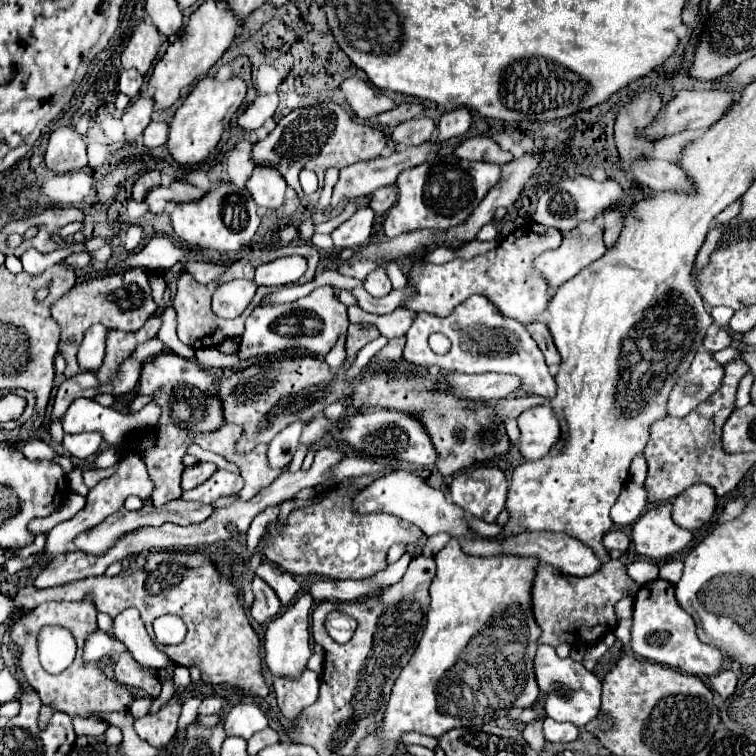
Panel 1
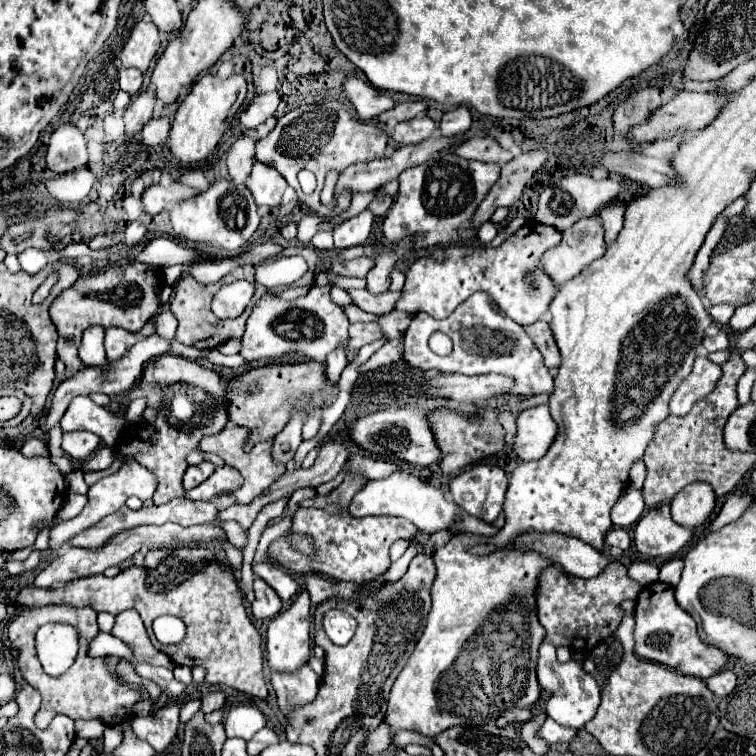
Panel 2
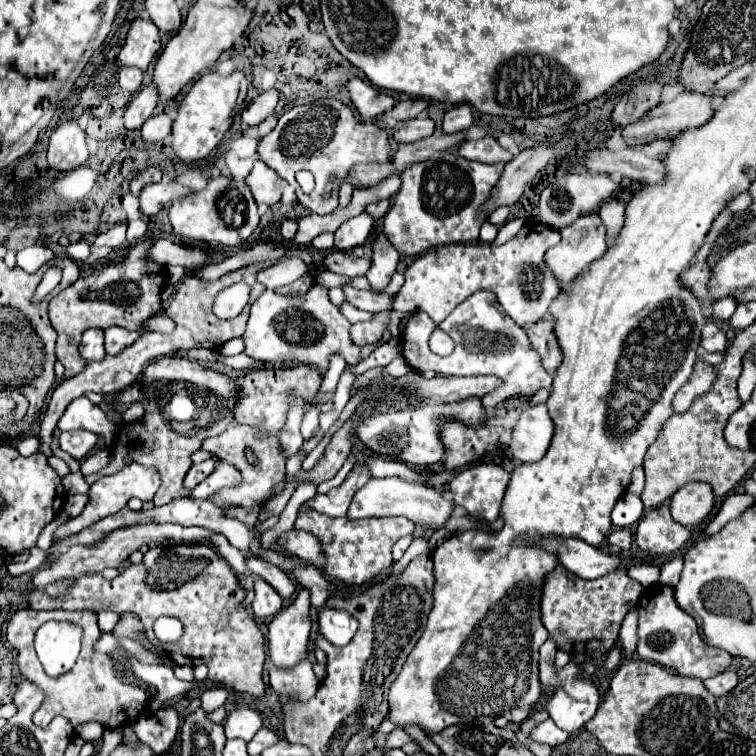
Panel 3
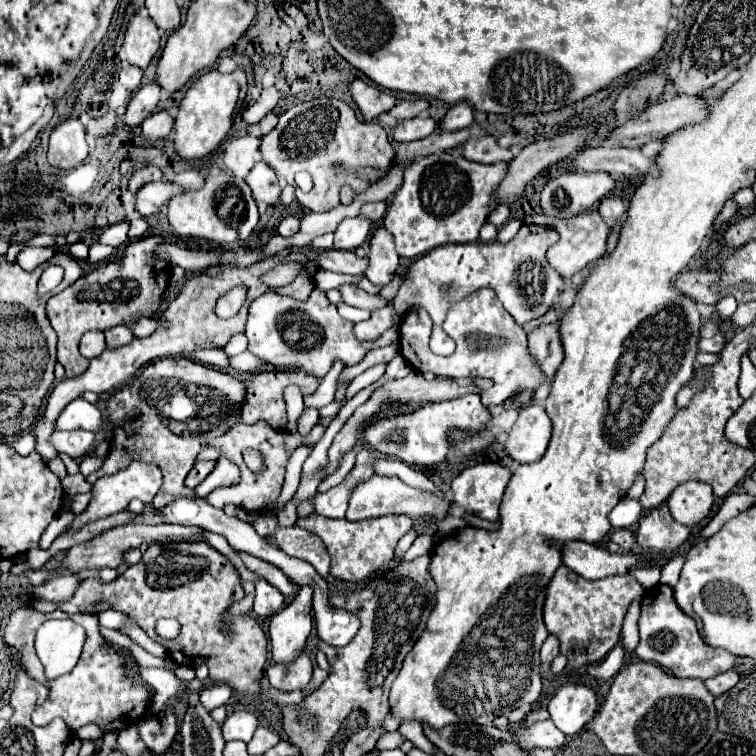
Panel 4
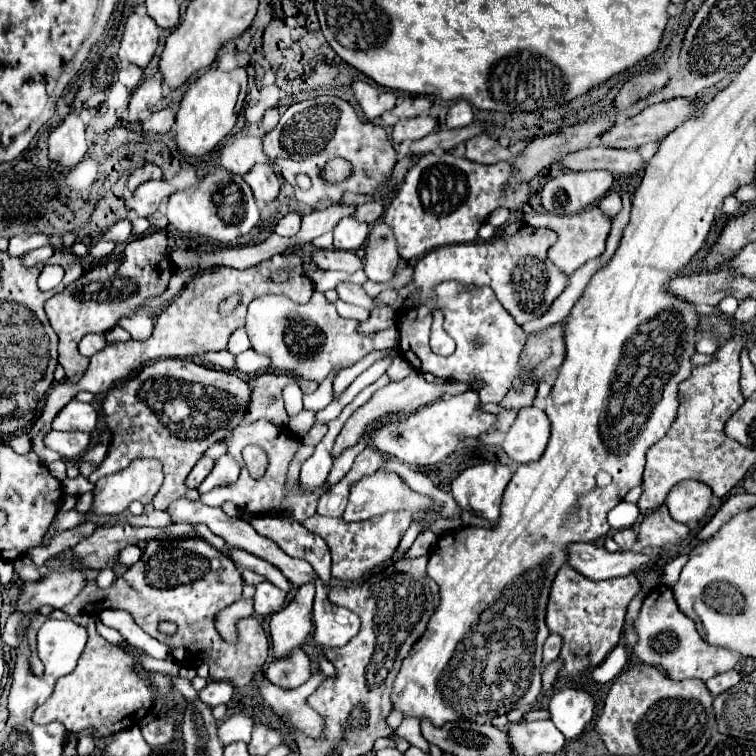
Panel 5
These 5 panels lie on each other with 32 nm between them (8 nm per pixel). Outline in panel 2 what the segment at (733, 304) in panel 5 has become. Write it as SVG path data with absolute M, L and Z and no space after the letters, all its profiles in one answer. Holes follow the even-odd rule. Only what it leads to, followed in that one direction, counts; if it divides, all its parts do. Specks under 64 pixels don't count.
M718 304L718 306L712 306L712 308L710 308L710 316L712 316L714 322L720 324L720 326L728 324L728 320L732 318L732 314L734 314L734 310L728 308L728 304L722 304L722 306Z

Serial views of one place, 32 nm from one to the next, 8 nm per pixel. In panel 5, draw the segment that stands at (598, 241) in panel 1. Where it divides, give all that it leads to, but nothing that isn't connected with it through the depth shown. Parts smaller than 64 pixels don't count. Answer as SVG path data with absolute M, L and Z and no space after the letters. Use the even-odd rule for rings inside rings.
M592 206L576 216L552 216L552 214L524 215L523 223L536 228L552 228L558 234L558 242L548 250L550 262L560 268L566 276L570 276L574 270L584 266L588 260L602 256L604 252L604 240L610 234L610 220L604 220L604 214Z

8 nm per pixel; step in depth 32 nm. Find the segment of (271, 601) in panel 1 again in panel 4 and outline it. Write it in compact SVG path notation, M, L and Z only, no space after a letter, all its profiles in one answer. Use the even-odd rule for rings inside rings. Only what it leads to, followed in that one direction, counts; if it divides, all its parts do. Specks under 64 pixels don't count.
M256 580L256 598L254 598L254 614L260 618L274 616L284 604L284 596L266 580Z

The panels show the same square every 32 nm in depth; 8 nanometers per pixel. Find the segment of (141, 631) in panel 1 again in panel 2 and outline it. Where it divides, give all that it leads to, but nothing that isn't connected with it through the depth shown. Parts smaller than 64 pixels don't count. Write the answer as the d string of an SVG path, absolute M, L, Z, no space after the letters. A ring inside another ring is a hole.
M126 610L126 612L120 612L116 616L116 624L112 628L112 634L116 638L120 638L126 646L130 646L134 658L138 662L144 662L144 664L152 664L152 666L172 666L172 660L156 650L146 634L146 628L140 620L140 614L136 610Z

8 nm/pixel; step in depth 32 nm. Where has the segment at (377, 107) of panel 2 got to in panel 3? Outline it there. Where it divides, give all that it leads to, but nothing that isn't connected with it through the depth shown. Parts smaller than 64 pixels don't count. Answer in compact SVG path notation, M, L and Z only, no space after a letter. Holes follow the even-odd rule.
M350 78L346 82L346 90L364 122L370 122L376 116L392 110L396 104L390 94L386 94L384 90L378 90L376 86L372 86L360 78Z

